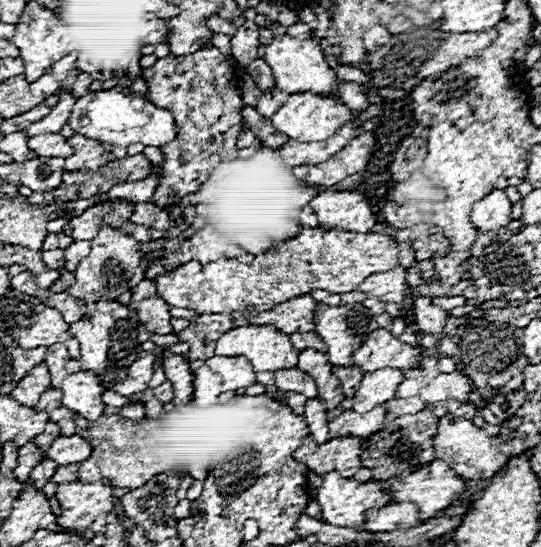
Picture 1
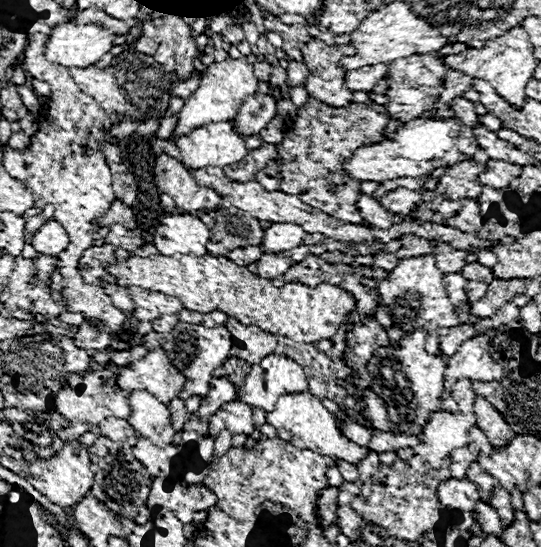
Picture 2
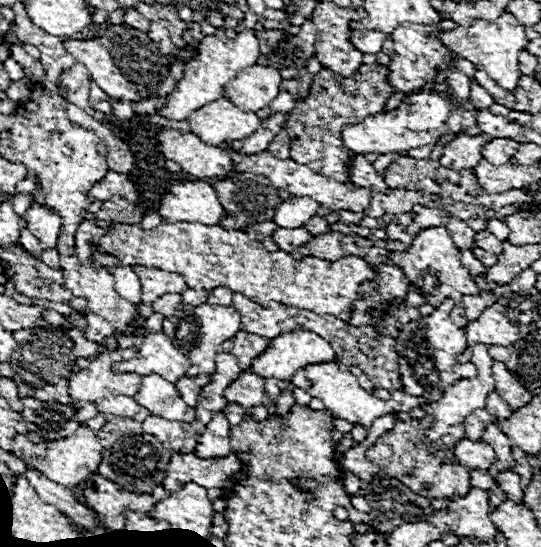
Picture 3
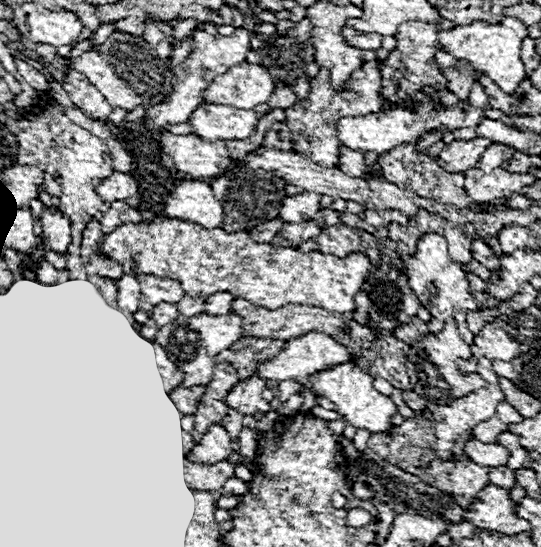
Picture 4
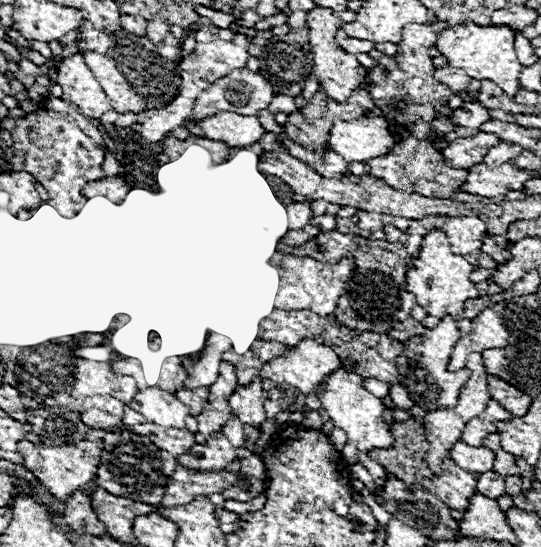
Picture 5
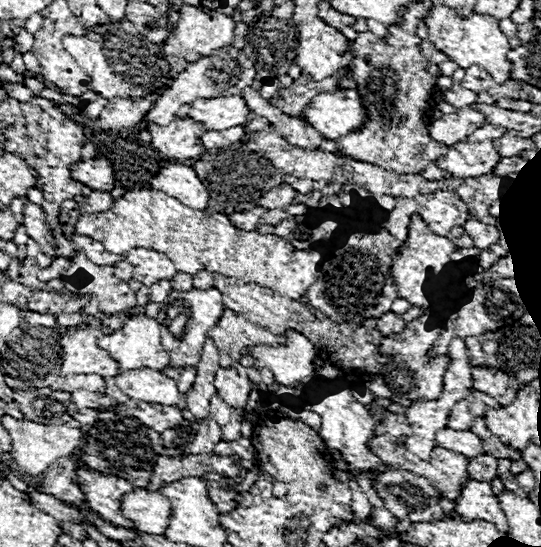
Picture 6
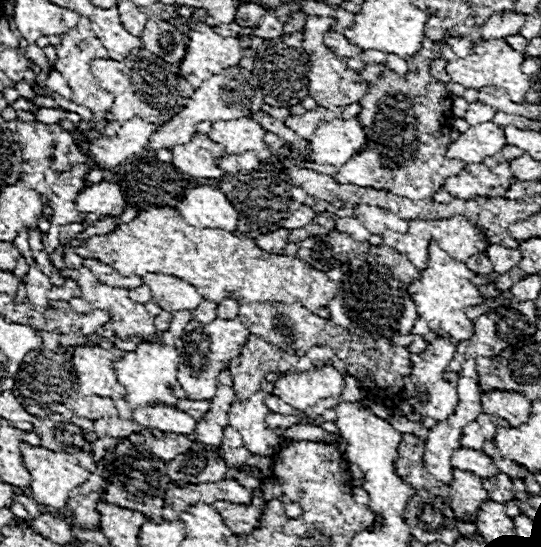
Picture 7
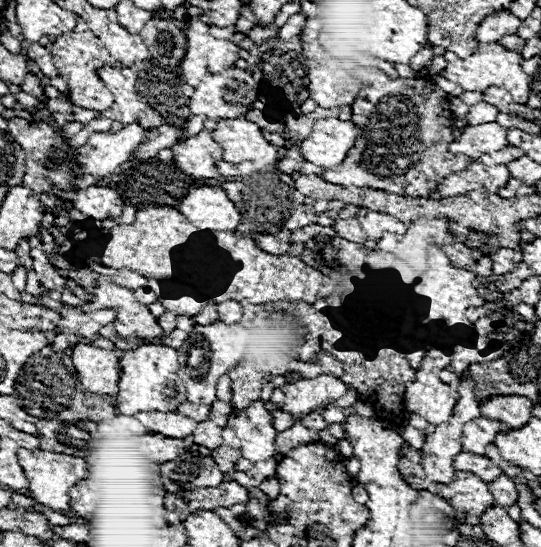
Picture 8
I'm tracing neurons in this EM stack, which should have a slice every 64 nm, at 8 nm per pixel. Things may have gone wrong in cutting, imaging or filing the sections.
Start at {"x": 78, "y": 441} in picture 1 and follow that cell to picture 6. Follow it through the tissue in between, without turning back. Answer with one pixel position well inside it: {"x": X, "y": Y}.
{"x": 469, "y": 446}

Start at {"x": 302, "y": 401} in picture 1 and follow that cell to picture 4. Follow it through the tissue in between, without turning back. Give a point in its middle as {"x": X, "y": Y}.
{"x": 233, "y": 424}

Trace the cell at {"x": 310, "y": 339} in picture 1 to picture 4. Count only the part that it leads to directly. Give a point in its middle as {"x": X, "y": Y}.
{"x": 248, "y": 354}

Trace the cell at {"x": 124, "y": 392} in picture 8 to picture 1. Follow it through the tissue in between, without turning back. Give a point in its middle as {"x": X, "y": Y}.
{"x": 380, "y": 350}

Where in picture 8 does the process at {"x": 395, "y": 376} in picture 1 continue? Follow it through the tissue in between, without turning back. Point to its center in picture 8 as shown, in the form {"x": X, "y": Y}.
{"x": 172, "y": 425}

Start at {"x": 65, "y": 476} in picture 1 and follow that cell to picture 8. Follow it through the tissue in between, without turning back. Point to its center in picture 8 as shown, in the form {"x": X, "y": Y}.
{"x": 506, "y": 494}

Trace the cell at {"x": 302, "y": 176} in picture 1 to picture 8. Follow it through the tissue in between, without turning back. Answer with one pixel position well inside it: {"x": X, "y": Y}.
{"x": 198, "y": 156}

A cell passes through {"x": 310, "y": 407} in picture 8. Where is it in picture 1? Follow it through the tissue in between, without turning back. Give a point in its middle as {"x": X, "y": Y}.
{"x": 268, "y": 350}

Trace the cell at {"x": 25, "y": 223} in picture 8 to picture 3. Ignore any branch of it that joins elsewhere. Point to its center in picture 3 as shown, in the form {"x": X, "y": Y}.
{"x": 0, "y": 179}

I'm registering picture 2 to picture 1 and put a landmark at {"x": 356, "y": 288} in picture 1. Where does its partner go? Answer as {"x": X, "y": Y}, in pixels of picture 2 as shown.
{"x": 181, "y": 305}

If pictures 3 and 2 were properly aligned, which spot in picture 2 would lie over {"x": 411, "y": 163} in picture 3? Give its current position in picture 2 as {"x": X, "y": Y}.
{"x": 408, "y": 192}

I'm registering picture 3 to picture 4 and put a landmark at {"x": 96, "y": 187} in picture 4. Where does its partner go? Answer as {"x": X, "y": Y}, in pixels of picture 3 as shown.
{"x": 86, "y": 189}

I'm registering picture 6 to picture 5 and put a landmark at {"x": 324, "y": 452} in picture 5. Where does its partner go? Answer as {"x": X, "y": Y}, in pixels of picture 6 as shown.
{"x": 303, "y": 434}

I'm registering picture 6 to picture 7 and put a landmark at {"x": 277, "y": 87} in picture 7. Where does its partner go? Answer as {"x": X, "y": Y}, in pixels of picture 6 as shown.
{"x": 264, "y": 63}

